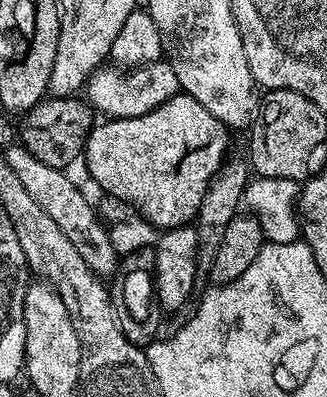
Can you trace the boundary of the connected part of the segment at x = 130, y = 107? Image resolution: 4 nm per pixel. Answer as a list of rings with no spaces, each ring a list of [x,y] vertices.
[[[164,59],[128,71],[122,71],[117,67],[102,67],[89,78],[83,89],[89,105],[98,114],[105,113],[101,115],[109,119],[142,117],[147,115],[147,111],[155,111],[155,107],[167,103],[167,99],[179,92],[182,92],[179,79],[169,62]]]

